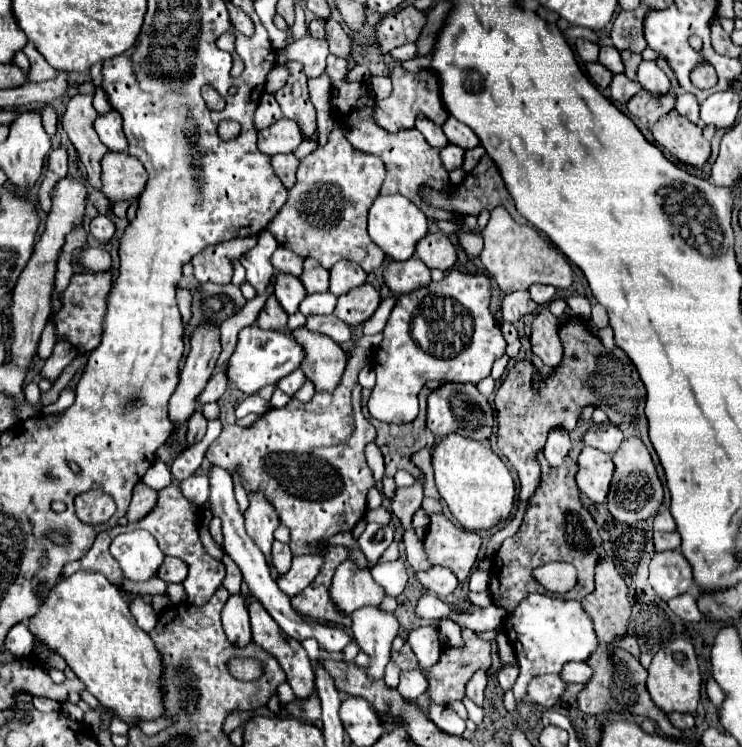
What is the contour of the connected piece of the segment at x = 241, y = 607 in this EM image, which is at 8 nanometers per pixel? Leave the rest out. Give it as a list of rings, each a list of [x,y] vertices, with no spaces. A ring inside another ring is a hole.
[[[241,594],[229,596],[221,618],[223,618],[223,630],[229,638],[229,642],[233,642],[237,646],[245,646],[251,642],[247,604],[245,604],[245,598]]]

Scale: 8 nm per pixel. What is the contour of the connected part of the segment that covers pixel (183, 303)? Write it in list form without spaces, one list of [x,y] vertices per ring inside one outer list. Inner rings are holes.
[[[177,288],[177,304],[179,304],[179,310],[183,314],[183,322],[187,322],[191,318],[191,294],[189,290],[185,288]]]

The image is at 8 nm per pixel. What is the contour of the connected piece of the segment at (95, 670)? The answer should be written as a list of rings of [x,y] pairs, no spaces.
[[[75,572],[69,578],[59,578],[59,582],[47,592],[47,596],[41,598],[41,608],[37,610],[37,614],[29,618],[29,630],[51,652],[57,652],[67,662],[75,676],[85,682],[87,690],[103,706],[111,708],[113,714],[117,714],[127,724],[133,726],[139,720],[157,720],[159,716],[163,716],[161,656],[149,634],[135,624],[125,594],[101,572]]]

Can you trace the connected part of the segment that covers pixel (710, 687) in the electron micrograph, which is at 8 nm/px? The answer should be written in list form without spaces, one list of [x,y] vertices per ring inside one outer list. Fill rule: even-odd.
[[[709,676],[706,681],[706,693],[710,701],[717,707],[719,707],[723,703],[723,700],[725,700],[725,693],[711,676]]]

